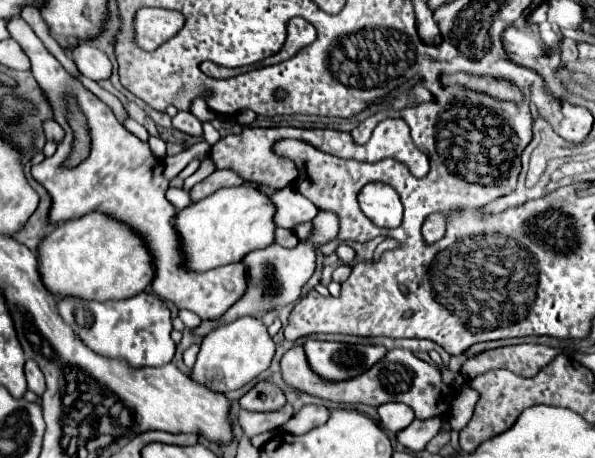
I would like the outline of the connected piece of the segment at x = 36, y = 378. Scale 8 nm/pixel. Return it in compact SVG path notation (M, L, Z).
M28 360L26 366L24 366L24 372L26 372L26 380L28 380L28 390L32 390L38 396L42 396L46 386L44 386L44 374L38 368L38 364L34 360Z

